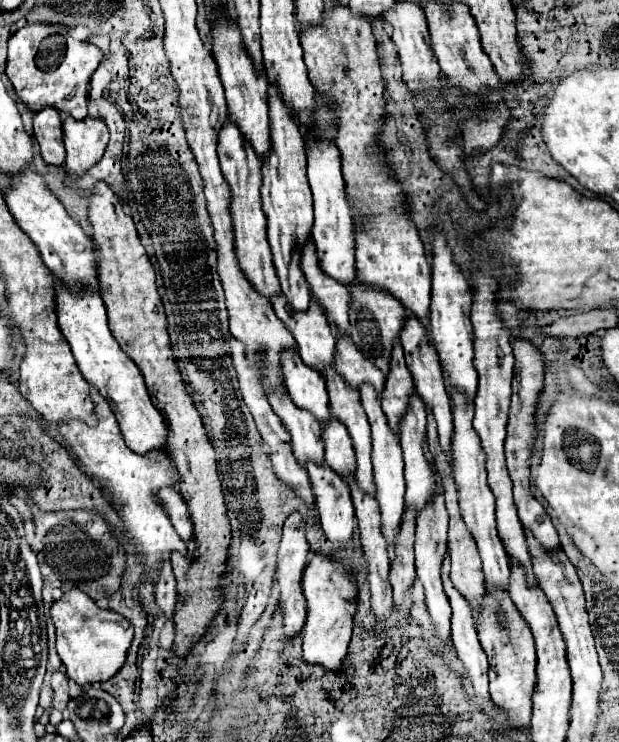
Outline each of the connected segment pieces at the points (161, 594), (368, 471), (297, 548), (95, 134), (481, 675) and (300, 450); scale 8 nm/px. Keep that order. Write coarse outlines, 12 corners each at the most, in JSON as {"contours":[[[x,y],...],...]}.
{"contours":[[[171,561],[157,577],[157,603],[169,619],[177,605]],[[333,367],[327,373],[331,415],[345,423],[357,483],[373,495],[371,433],[359,393]],[[301,513],[283,527],[277,587],[285,633],[303,627],[301,577],[311,547]],[[65,115],[65,171],[85,175],[103,157],[109,133],[101,119]],[[443,585],[453,607],[451,641],[467,667],[475,695],[489,695],[489,661],[479,645],[467,599],[451,585]],[[283,387],[269,399],[291,433],[293,453],[305,467],[323,463],[321,427]]]}

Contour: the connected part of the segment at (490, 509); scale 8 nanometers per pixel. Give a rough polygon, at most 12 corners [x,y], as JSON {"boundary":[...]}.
{"boundary":[[453,399],[451,463],[461,517],[477,541],[487,587],[507,589],[473,409]]}

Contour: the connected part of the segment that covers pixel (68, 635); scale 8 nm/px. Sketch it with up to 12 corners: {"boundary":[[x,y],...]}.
{"boundary":[[81,589],[51,605],[57,655],[77,685],[123,667],[131,623]]}

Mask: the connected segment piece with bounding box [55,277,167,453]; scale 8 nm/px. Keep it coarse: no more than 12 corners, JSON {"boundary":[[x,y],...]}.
{"boundary":[[57,277],[57,317],[127,447],[165,451],[167,423],[107,325],[101,295]]}

